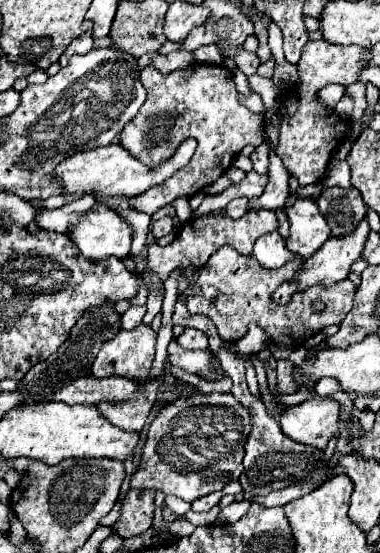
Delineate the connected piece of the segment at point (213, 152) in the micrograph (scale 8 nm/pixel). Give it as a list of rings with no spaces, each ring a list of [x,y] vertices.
[[[192,64],[166,76],[154,66],[146,66],[140,72],[140,82],[148,96],[136,118],[130,120],[120,132],[120,144],[124,144],[124,148],[148,168],[156,168],[166,162],[186,138],[196,138],[198,146],[192,160],[172,178],[132,198],[130,206],[138,212],[152,216],[176,198],[190,198],[202,192],[232,166],[234,158],[246,144],[256,146],[262,140],[262,116],[252,114],[238,102],[232,72],[224,66]]]

